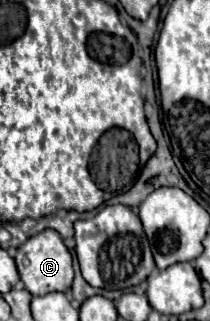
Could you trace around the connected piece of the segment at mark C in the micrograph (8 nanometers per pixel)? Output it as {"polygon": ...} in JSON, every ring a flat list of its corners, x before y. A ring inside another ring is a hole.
{"polygon":[[44,229,42,233,30,237,24,245,16,251,16,265,20,279,24,281,26,289,32,295,46,295,52,291,66,291,72,285,74,269,72,269,72,255,62,243,62,237,54,229]]}

